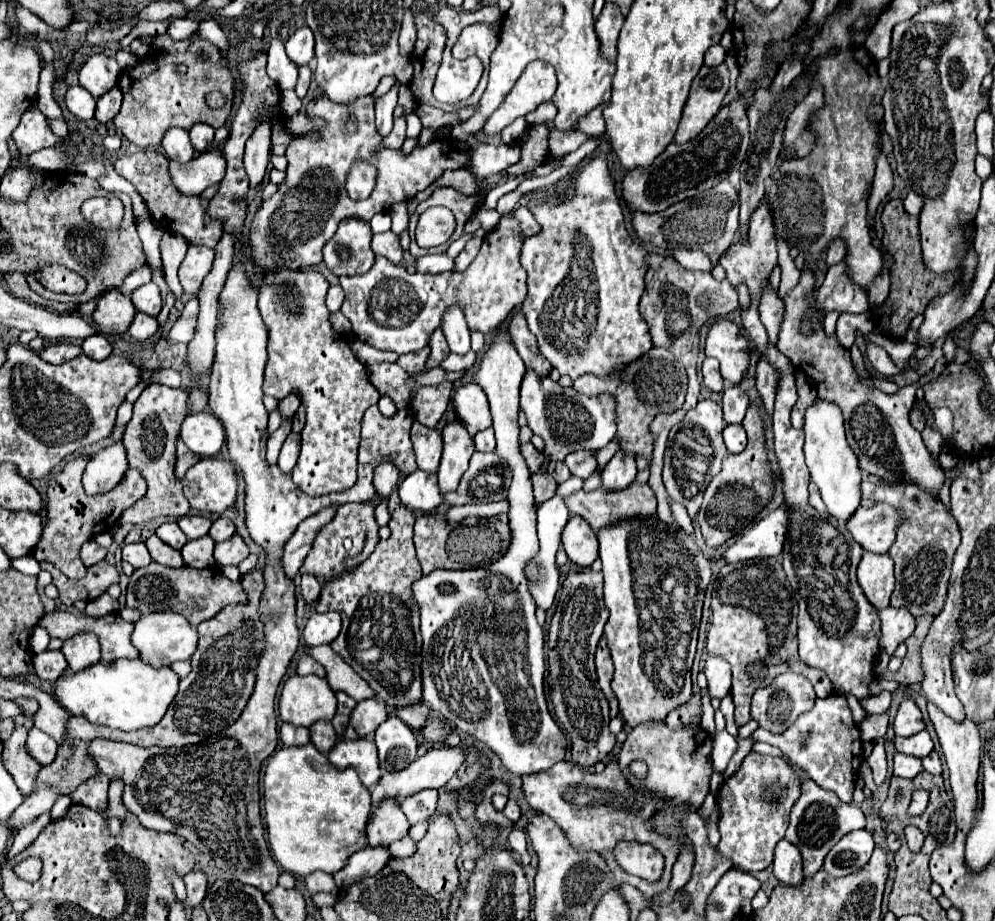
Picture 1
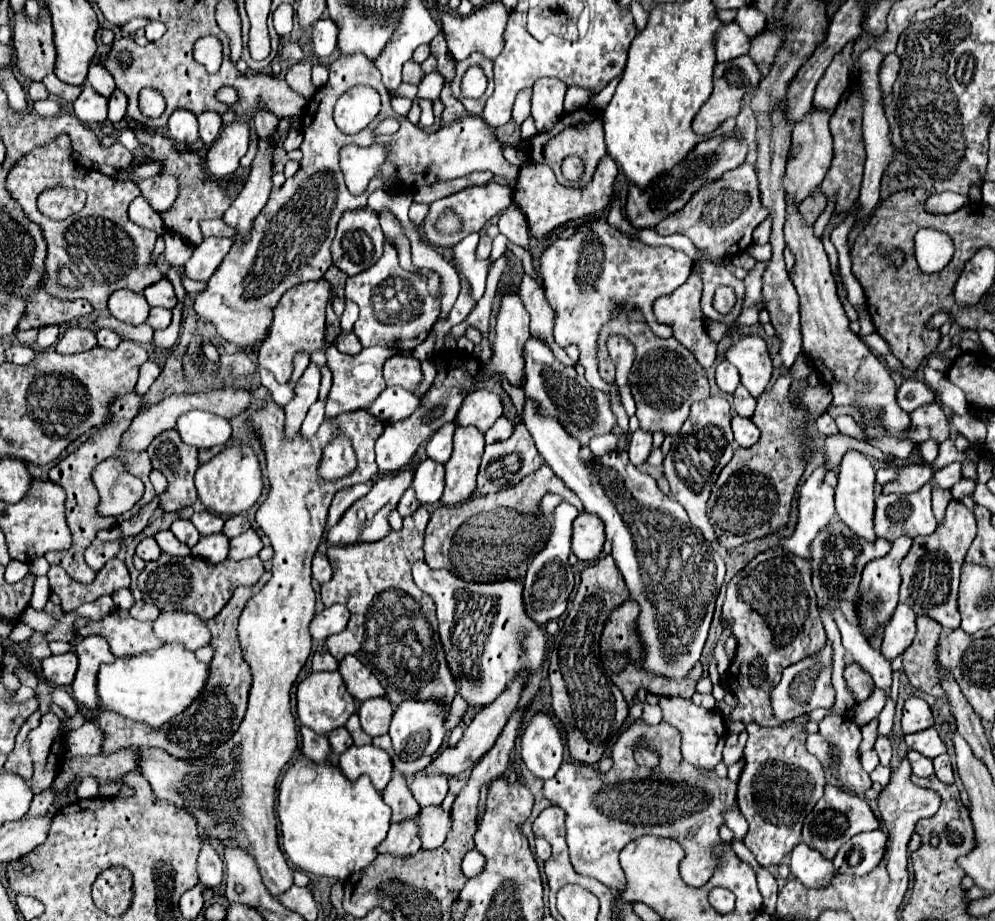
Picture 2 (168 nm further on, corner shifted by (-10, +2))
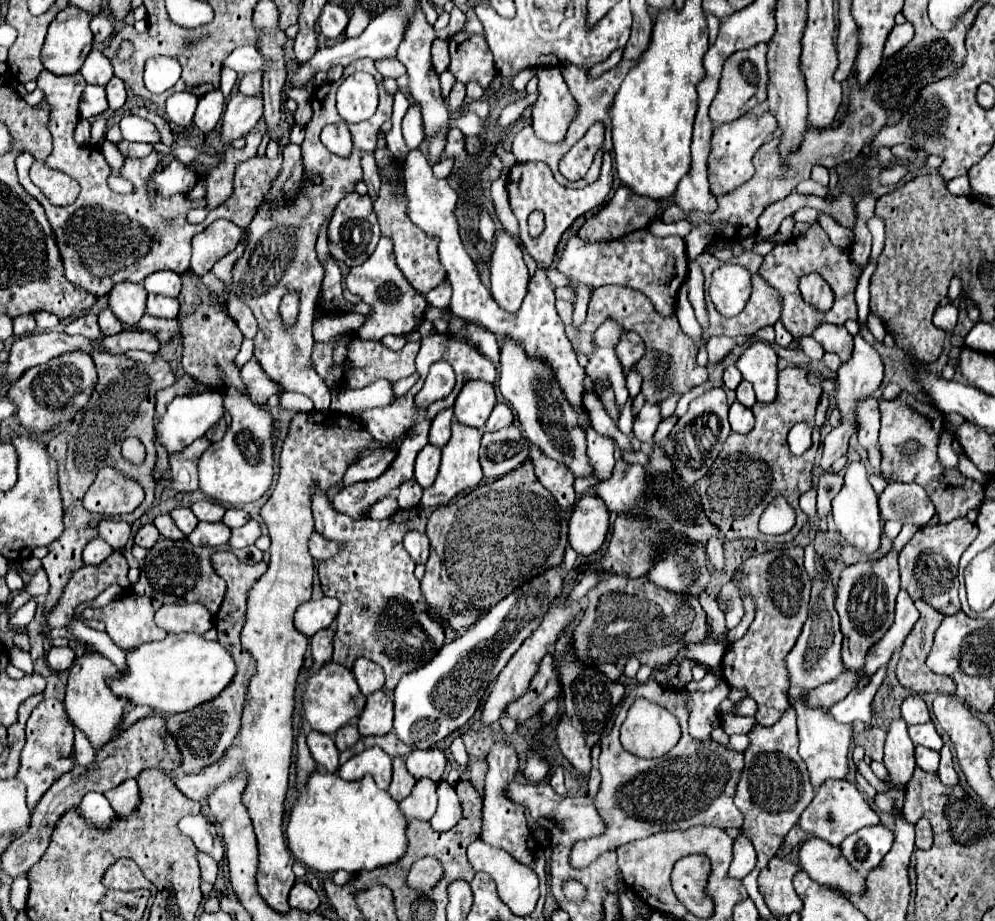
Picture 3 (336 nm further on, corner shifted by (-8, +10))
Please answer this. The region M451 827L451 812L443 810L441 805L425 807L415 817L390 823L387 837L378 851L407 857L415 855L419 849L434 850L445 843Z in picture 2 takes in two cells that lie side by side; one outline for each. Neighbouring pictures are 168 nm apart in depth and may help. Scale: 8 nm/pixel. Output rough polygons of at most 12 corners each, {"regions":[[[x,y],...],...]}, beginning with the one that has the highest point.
{"regions":[[[441,805],[421,809],[422,849],[442,846],[452,827],[452,813]],[[418,815],[390,823],[380,854],[415,855],[422,849]]]}

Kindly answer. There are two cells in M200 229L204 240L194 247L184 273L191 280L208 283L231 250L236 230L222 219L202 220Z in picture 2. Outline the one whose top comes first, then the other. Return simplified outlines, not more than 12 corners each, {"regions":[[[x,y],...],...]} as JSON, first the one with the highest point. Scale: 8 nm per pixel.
{"regions":[[[222,219],[202,220],[203,239],[229,237],[234,239],[236,230]],[[209,237],[184,264],[187,278],[208,283],[234,242]]]}

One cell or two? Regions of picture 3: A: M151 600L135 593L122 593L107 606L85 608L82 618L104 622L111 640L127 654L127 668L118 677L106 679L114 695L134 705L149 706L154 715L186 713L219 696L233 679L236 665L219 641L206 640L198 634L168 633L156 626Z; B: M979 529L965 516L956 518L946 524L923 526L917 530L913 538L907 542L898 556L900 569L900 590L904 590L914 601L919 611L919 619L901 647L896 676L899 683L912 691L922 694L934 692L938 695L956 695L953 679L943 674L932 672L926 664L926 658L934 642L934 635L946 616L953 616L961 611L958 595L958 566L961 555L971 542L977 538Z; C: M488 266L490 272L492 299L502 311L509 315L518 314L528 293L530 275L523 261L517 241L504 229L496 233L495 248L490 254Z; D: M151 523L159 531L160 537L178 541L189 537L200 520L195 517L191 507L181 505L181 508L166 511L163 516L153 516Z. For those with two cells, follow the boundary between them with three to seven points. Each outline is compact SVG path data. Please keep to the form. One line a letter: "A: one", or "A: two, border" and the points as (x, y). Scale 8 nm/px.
A: two, border (167, 632), (166, 636), (160, 640), (146, 641), (125, 651)
B: two, border (914, 601), (923, 599), (944, 616)
C: one
D: two, border (169, 511), (172, 522), (186, 537)

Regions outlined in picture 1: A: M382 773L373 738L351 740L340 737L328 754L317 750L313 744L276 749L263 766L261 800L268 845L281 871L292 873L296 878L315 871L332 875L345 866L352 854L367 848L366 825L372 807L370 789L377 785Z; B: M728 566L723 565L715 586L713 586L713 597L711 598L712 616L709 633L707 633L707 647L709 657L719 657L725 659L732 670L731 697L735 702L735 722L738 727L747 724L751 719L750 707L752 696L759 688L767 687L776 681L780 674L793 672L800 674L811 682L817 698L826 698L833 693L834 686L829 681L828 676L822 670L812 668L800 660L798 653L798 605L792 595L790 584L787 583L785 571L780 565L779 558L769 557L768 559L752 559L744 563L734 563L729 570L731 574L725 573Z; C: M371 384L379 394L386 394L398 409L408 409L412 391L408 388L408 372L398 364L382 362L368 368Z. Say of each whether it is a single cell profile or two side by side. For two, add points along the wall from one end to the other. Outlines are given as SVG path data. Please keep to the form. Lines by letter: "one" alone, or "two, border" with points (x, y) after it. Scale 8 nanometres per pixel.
A: two, border (326, 754), (338, 769), (351, 767), (358, 779), (369, 789)
B: one
C: one

